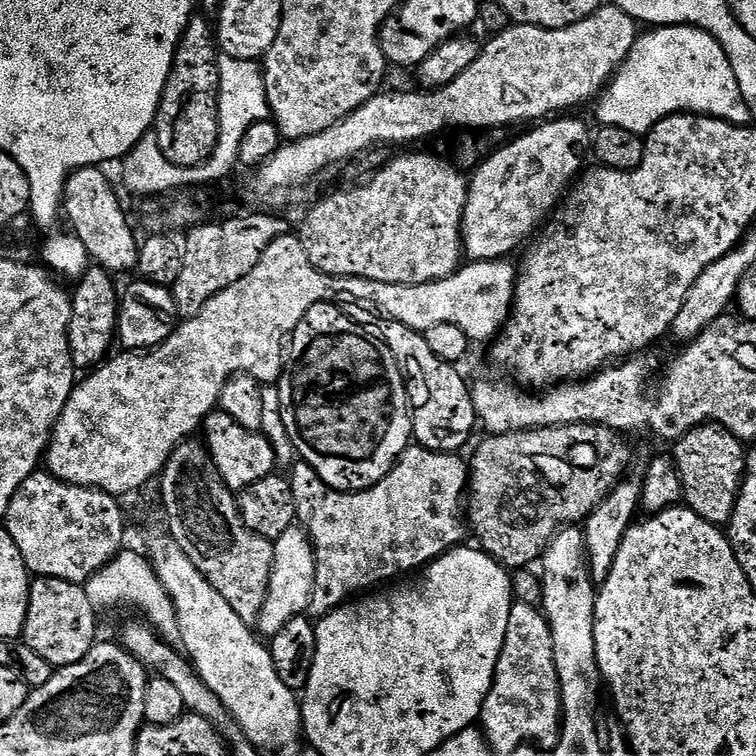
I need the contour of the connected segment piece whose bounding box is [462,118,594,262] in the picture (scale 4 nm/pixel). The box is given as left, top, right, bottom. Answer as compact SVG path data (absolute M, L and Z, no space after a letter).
M552 118L533 127L536 129L529 136L524 136L521 140L516 140L513 144L498 149L484 165L483 163L479 165L480 173L476 177L474 175L471 177L468 205L464 207L462 239L464 252L469 261L500 262L508 258L504 256L510 255L523 240L531 241L537 235L541 225L553 215L558 202L565 199L570 185L581 175L585 167L583 166L584 155L587 152L589 155L593 147L594 132L580 120L564 119L568 118Z

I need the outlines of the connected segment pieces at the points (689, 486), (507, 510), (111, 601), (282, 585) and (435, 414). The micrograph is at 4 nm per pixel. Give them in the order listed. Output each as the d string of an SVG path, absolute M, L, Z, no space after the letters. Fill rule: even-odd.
M701 424L694 432L675 441L674 459L683 488L683 503L711 524L727 525L734 514L736 497L746 475L746 448L729 428Z
M567 424L554 428L531 428L525 432L507 432L501 436L489 435L476 448L476 453L470 459L470 495L466 500L466 520L470 525L470 532L476 535L475 543L488 555L494 557L499 564L509 570L524 570L532 563L539 561L552 545L552 539L557 532L576 526L585 518L591 516L592 511L612 493L613 488L629 475L628 467L632 464L632 452L623 435L615 428L603 428L601 424Z
M122 550L117 556L113 558L110 563L104 567L100 572L94 573L91 580L88 581L86 587L88 596L92 603L104 608L137 608L141 612L141 617L146 618L146 622L154 631L158 633L163 640L169 642L176 642L180 637L180 623L176 617L176 607L170 598L170 594L162 586L162 582L158 578L155 568L152 566L152 561L147 555L139 556L136 552L128 552L129 550Z
M294 526L286 530L286 534L274 541L274 547L276 553L272 563L272 578L268 583L268 597L258 621L259 631L268 638L276 636L278 630L290 622L290 618L303 616L309 611L312 592L316 589L316 550L303 527Z
M388 320L385 325L382 339L390 346L400 371L410 378L407 385L415 443L432 452L459 453L459 448L467 446L472 431L478 428L469 381L464 381L453 365L442 362L442 358L430 350L423 332L415 332L397 320Z

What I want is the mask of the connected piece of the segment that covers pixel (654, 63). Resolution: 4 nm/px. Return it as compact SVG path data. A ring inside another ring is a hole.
M656 26L645 32L648 33L645 36L643 33L632 47L632 54L626 61L626 70L621 71L599 97L600 109L596 116L601 120L601 125L613 124L624 130L648 134L660 120L677 114L717 116L719 120L743 125L751 121L748 119L753 119L754 113L744 101L732 59L709 32L699 26Z

